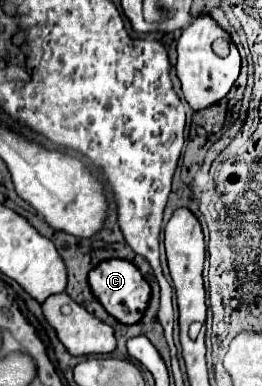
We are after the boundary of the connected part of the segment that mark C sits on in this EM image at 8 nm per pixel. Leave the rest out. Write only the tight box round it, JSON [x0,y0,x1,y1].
[88,259,150,325]

